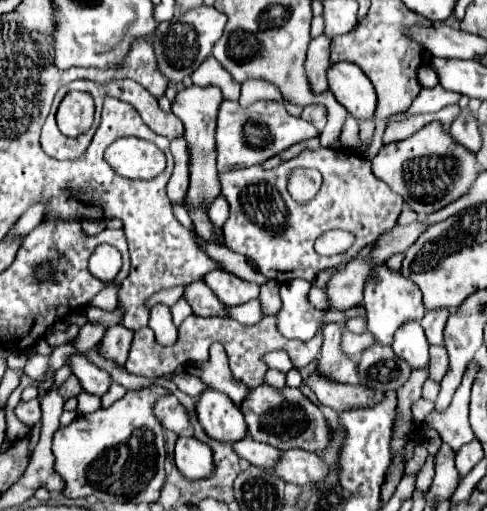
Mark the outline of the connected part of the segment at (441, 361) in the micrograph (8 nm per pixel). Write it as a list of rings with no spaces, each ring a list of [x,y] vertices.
[[[430,346],[430,364],[428,364],[428,370],[430,370],[430,378],[434,382],[442,380],[442,376],[448,370],[448,354],[446,354],[444,346]]]

